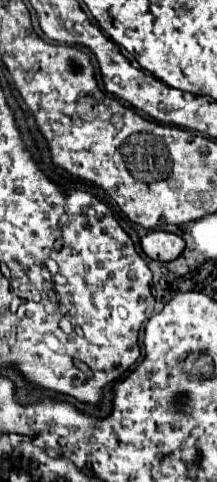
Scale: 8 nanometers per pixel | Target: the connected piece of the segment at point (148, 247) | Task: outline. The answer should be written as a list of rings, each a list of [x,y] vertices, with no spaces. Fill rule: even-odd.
[[[151,231],[141,239],[141,249],[145,251],[145,255],[149,259],[157,259],[157,261],[173,261],[177,259],[183,249],[185,249],[185,241],[175,235],[175,233],[167,233],[167,231]]]

